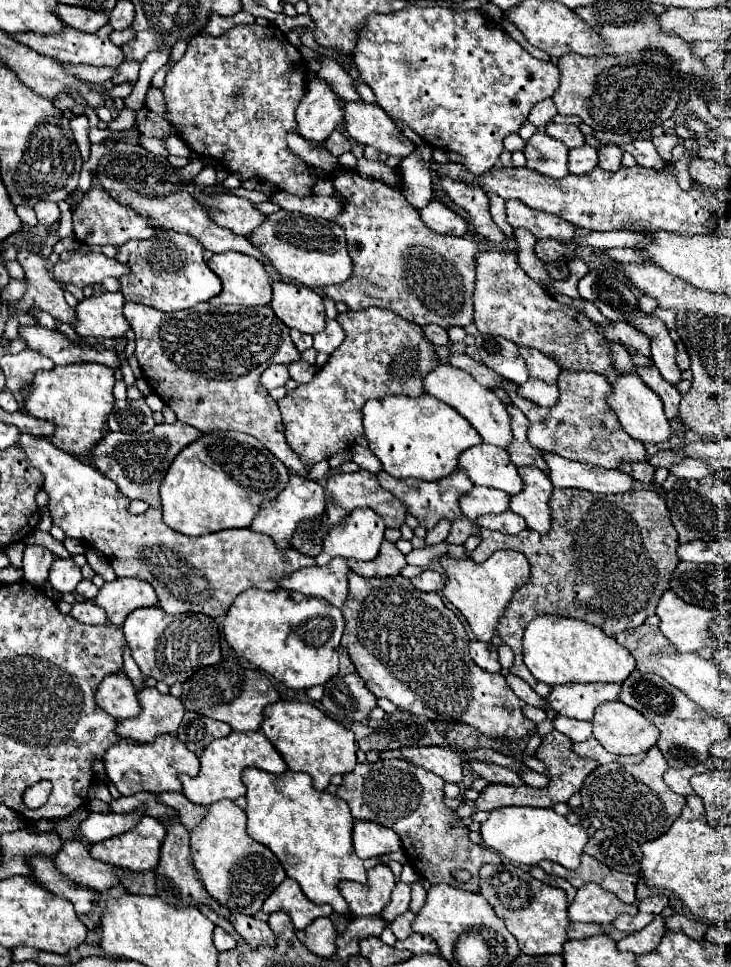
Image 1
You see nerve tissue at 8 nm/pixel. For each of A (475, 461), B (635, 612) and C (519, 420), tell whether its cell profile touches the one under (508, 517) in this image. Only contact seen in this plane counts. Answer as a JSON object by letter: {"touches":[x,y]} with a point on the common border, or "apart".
{"A":"apart","B":{"touches":[502,532]},"C":"apart"}

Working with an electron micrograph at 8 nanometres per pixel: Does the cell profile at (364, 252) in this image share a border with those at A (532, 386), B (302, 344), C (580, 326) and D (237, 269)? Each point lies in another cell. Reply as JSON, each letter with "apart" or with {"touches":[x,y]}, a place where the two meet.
{"A":"apart","B":"apart","C":{"touches":[474,284]},"D":"apart"}

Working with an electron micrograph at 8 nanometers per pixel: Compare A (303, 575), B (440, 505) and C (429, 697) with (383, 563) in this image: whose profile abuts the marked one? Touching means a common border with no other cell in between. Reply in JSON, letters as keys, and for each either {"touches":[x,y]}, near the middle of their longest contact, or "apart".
{"A":{"touches":[347,565]},"B":"apart","C":{"touches":[373,576]}}

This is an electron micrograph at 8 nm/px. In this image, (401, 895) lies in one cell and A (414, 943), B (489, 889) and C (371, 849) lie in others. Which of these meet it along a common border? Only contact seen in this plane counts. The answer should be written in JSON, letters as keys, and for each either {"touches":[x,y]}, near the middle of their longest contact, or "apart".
{"A":"apart","B":"apart","C":"apart"}

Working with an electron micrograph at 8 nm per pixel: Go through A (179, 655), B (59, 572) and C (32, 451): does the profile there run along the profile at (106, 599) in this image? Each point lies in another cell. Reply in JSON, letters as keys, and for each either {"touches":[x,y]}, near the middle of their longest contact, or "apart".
{"A":{"touches":[136,608]},"B":"apart","C":{"touches":[144,581]}}

